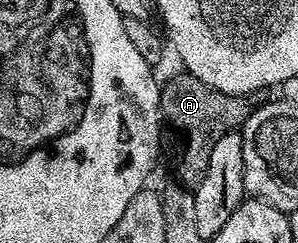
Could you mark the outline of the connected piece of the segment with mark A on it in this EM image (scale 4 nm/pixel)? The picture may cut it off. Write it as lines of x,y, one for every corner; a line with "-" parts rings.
179,72
160,88
160,117
176,129
176,138
180,141
180,155
176,158
176,174
179,185
195,188
202,184
202,176
206,176
206,167
210,165
210,152
214,152
214,144
222,140
222,136
235,134
244,125
250,113
244,107
243,97
218,92
202,80
187,72

